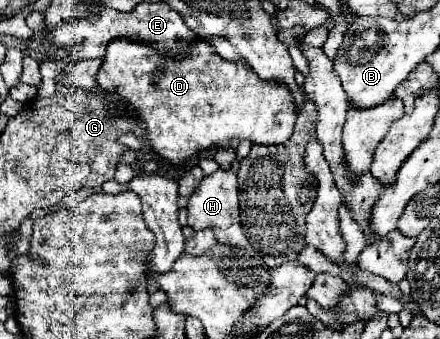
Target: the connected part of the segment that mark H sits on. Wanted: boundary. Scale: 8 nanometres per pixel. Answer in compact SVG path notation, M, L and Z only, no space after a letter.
M230 168L230 170L216 170L212 176L206 176L196 192L190 196L188 200L188 226L194 230L204 230L204 228L212 228L218 242L226 244L226 246L238 246L242 250L248 250L250 258L256 258L258 264L262 264L262 256L250 246L244 230L242 230L242 222L240 222L240 200L238 200L238 174Z

